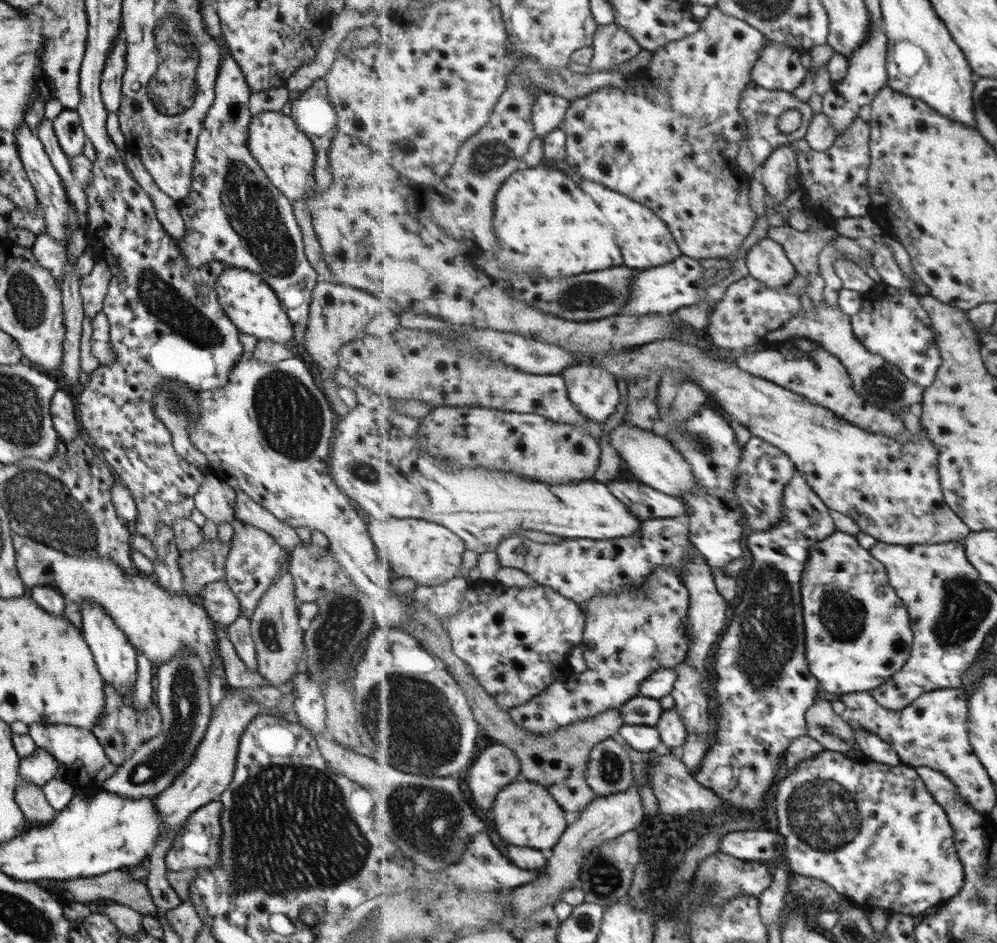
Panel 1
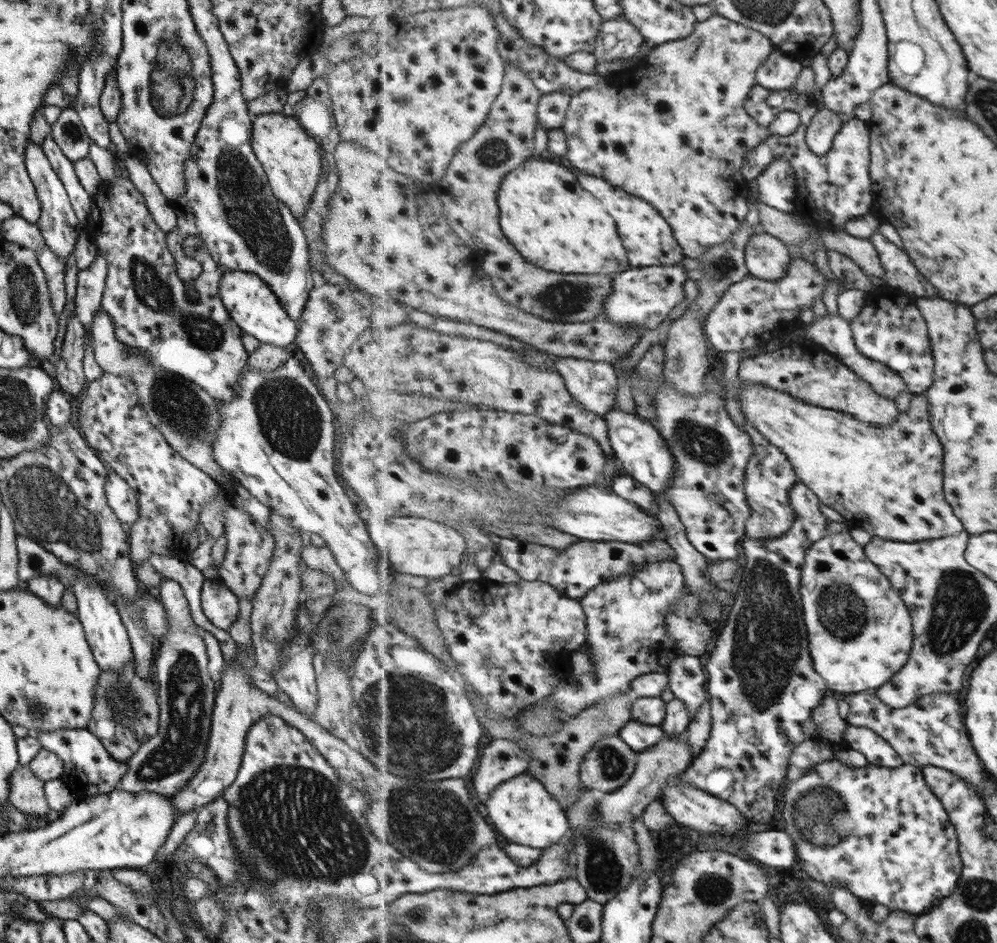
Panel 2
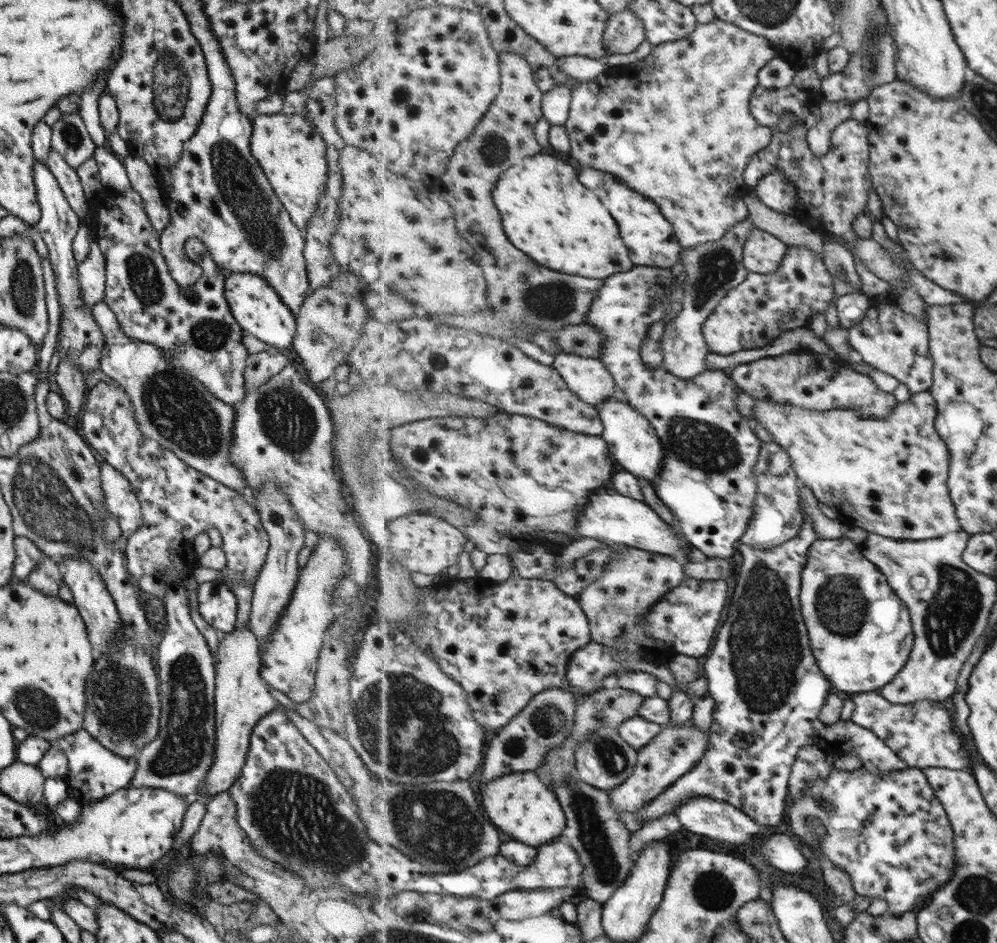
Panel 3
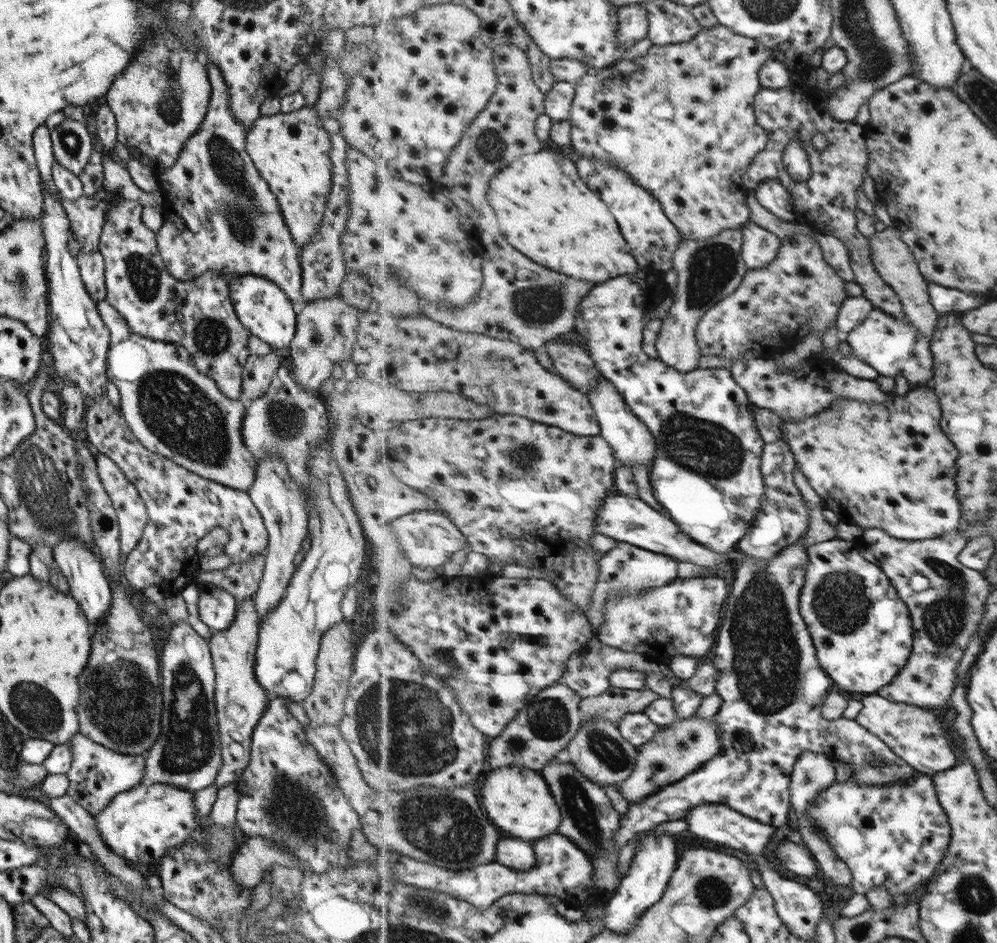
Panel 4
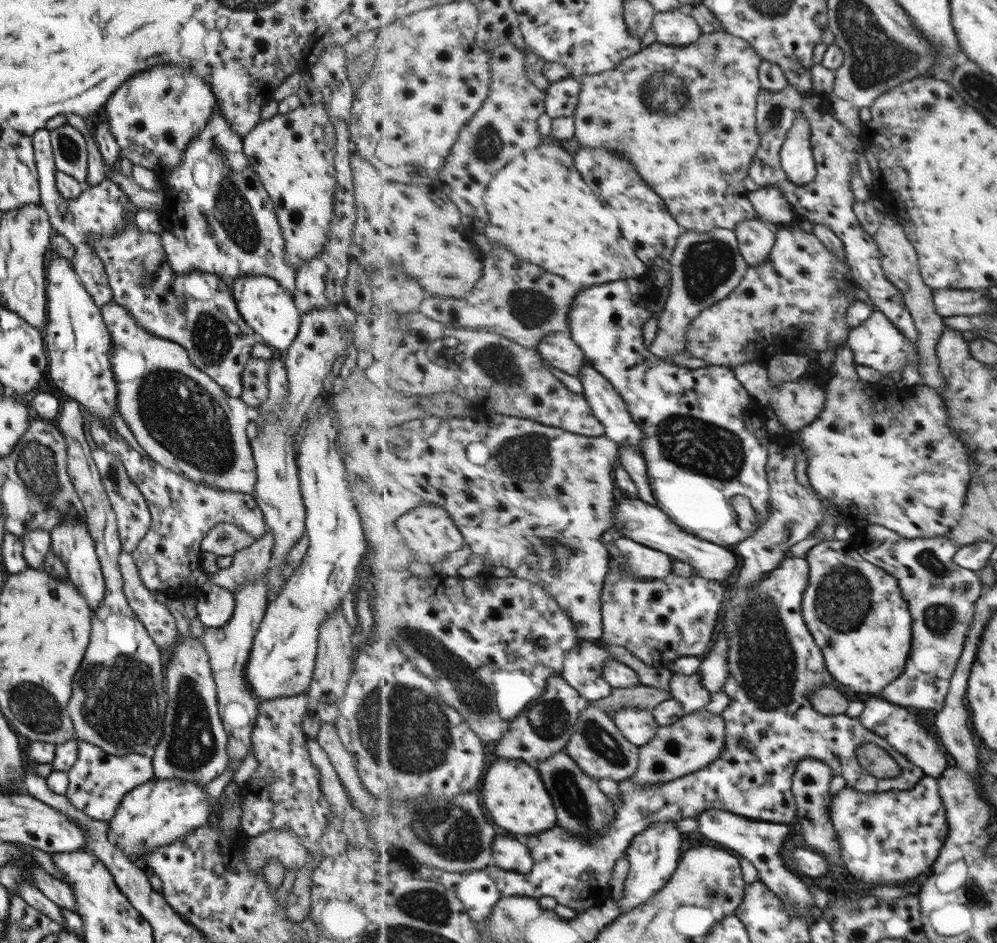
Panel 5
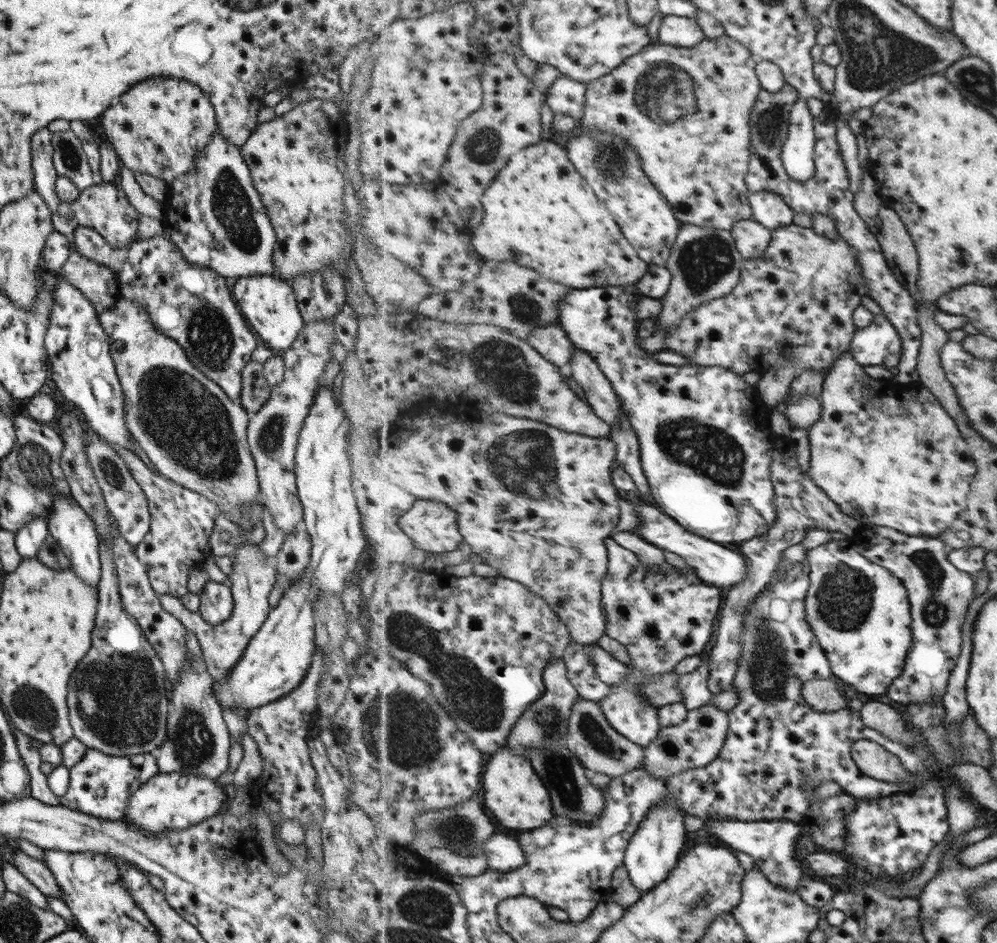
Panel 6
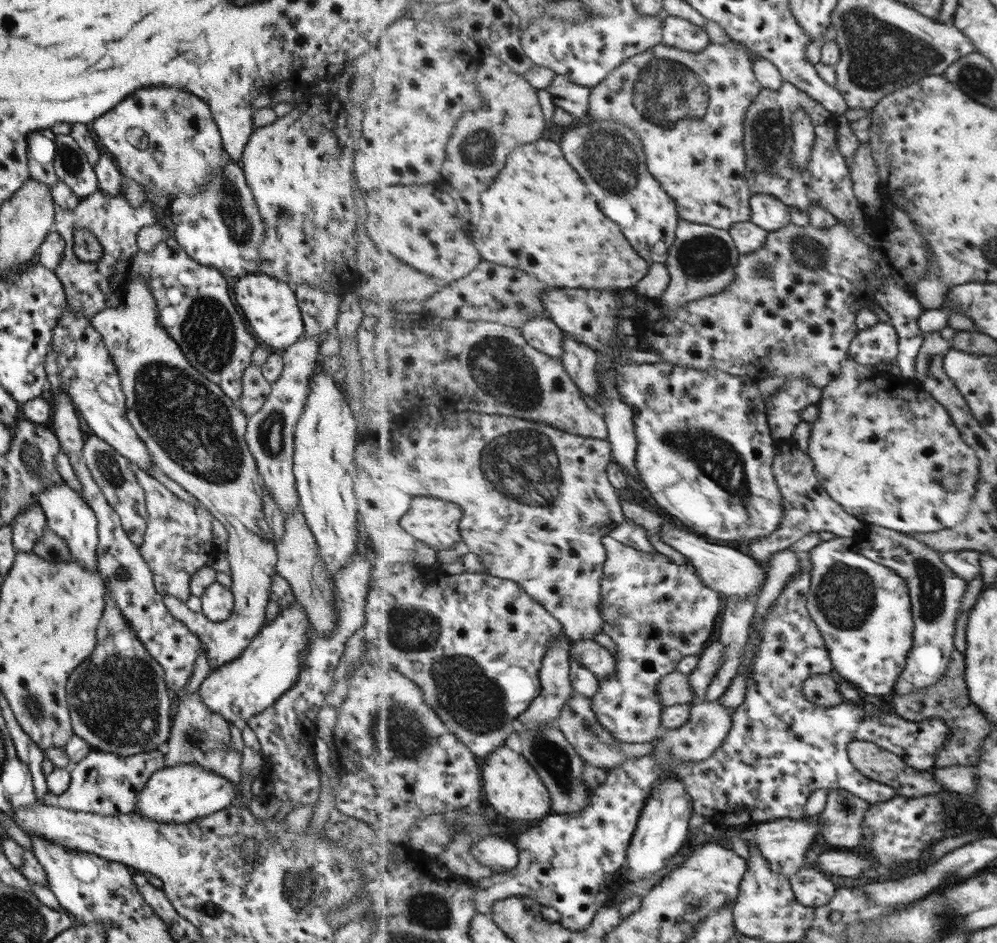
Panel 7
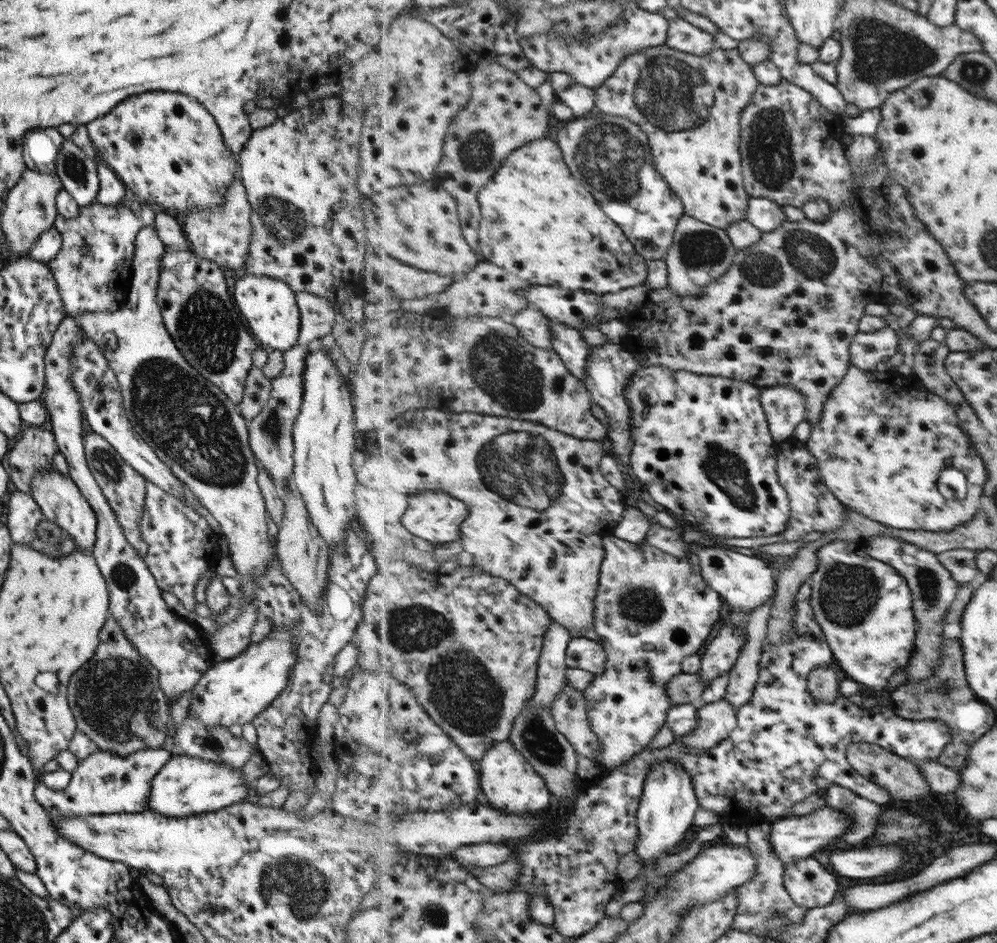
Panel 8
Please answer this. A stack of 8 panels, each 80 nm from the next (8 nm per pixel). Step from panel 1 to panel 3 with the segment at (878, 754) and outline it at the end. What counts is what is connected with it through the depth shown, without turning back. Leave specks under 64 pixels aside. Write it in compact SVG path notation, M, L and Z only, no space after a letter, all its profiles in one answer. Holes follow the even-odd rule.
M805 502L802 503L802 511L805 514L805 520L799 535L793 540L788 540L783 544L776 546L775 548L753 548L748 544L742 543L739 546L739 562L738 568L736 569L736 587L733 591L731 604L728 606L727 616L724 623L721 625L719 630L719 637L714 642L714 646L711 653L704 659L703 667L709 677L709 690L708 696L713 697L717 701L717 706L714 712L714 721L710 728L710 749L705 753L705 756L695 765L695 768L682 776L676 783L671 785L665 792L662 792L657 798L654 798L643 810L637 812L638 820L641 828L645 826L645 822L649 822L654 818L660 818L666 814L675 814L676 808L679 808L682 804L685 804L687 800L691 800L694 796L710 796L723 802L735 805L737 808L742 809L746 812L757 824L761 824L765 827L776 827L778 824L783 822L783 816L785 816L785 808L787 808L787 796L790 796L790 776L794 768L796 759L798 758L799 751L803 747L807 747L811 744L815 744L821 749L832 749L836 750L840 754L849 754L856 756L862 763L862 768L866 768L869 772L878 774L887 774L897 770L905 770L910 766L906 760L898 755L886 743L882 737L877 736L875 732L853 722L848 721L837 721L836 723L827 725L821 719L820 715L822 708L827 702L827 697L831 695L831 688L833 683L828 679L828 676L824 675L824 672L819 666L818 660L815 658L813 647L811 646L810 633L806 620L802 613L802 572L807 566L807 559L809 557L810 546L818 539L817 533L814 531L814 524L812 523L811 517L806 512Z

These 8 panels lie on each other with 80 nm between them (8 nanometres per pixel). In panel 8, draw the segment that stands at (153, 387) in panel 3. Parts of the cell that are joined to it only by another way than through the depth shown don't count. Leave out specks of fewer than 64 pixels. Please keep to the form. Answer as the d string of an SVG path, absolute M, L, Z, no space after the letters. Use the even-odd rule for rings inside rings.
M153 225L140 228L134 238L134 253L132 256L130 289L126 296L126 304L115 312L82 312L73 316L80 330L95 347L101 350L107 367L115 373L115 379L121 389L123 413L133 430L147 443L147 446L167 465L171 474L196 497L209 514L219 523L219 528L226 538L229 558L233 570L238 575L235 578L241 583L244 604L242 611L233 621L215 627L213 620L202 618L194 612L189 612L180 606L179 601L171 592L161 591L161 599L179 618L199 630L209 644L212 662L224 661L241 654L249 645L251 627L257 621L258 610L252 603L254 582L262 575L264 568L273 556L273 540L267 536L267 516L264 500L257 485L256 458L248 445L248 430L245 420L239 415L236 405L219 391L219 388L205 380L191 367L179 350L173 345L173 340L167 334L162 323L162 316L156 302L156 282L160 271L160 258L164 253L163 243L156 235Z

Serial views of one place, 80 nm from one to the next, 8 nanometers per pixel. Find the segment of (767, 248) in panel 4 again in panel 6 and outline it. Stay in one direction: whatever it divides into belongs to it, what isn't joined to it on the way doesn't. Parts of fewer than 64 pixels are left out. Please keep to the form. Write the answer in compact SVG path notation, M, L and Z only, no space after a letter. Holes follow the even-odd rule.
M753 218L735 223L732 232L743 258L762 257L770 247L773 231Z

